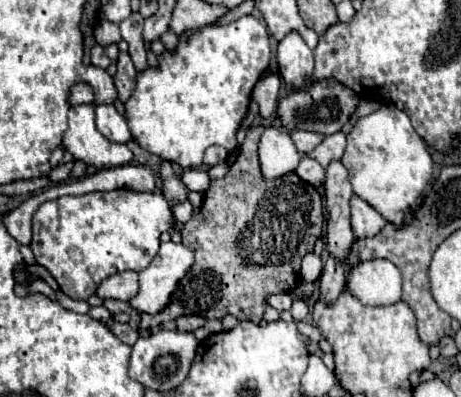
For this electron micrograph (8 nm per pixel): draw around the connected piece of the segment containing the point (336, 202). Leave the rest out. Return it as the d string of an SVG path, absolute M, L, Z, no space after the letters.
M333 161L327 167L327 179L325 179L325 201L327 201L327 253L347 263L347 255L351 249L351 243L355 239L351 221L349 221L349 199L351 199L351 183L347 179L347 169L341 165L341 161Z

